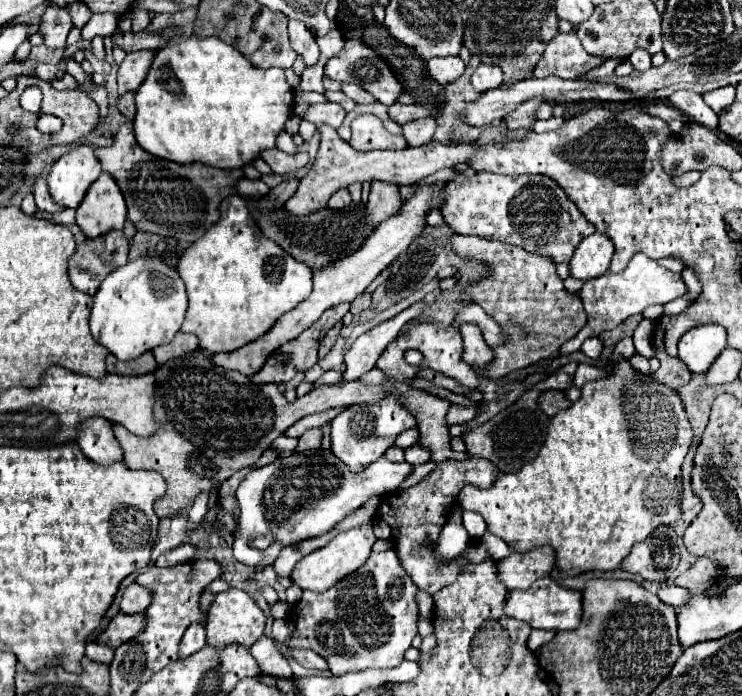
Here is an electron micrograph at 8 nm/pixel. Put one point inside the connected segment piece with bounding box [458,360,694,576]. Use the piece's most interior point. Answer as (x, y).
(609, 472)

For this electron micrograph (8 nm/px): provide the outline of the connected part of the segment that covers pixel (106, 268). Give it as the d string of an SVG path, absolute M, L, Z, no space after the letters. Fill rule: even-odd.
M112 230L96 240L86 240L70 258L70 282L90 296L96 294L108 272L128 262L128 240L122 230ZM114 254L114 268L112 268Z

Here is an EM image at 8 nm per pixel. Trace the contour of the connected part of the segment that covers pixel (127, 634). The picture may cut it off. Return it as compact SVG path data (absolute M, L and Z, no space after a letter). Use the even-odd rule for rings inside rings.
M144 612L140 614L118 614L116 618L112 618L112 622L108 624L108 628L100 634L98 642L106 644L110 648L118 648L120 644L134 640L136 634L140 634L144 630Z

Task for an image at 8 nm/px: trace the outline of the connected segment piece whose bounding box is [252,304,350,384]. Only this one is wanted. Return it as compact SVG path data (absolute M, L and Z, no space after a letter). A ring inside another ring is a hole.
M340 304L340 306L336 306L336 308L328 308L328 312L324 312L318 322L314 322L308 330L304 330L304 332L302 332L298 338L294 338L292 342L284 344L280 350L276 350L276 352L266 360L266 364L262 366L262 370L252 376L252 380L254 380L256 384L284 384L284 382L294 380L294 376L304 374L306 370L310 370L310 368L316 364L316 360L318 360L320 340L326 336L326 332L328 332L336 322L340 322L340 320L344 318L344 314L346 314L348 310L350 310L350 304Z

